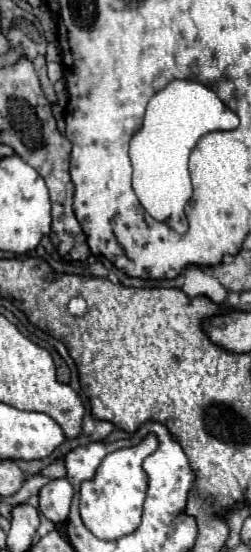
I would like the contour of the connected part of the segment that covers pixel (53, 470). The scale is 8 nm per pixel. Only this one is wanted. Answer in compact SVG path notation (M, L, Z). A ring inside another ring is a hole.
M53 460L47 468L43 468L39 472L41 476L49 476L49 478L63 478L65 476L65 464L63 460Z

